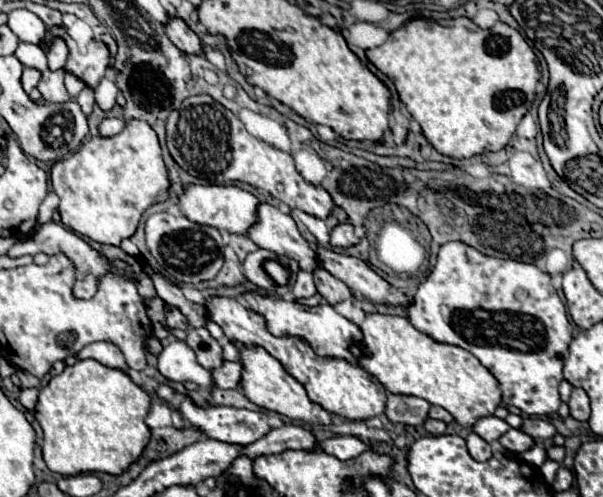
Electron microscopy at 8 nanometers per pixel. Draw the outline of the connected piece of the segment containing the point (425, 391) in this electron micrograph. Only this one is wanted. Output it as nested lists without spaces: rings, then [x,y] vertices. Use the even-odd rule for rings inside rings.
[[[365,314],[365,320],[359,324],[363,332],[361,344],[353,342],[349,344],[351,354],[357,358],[357,362],[373,374],[391,394],[405,394],[405,396],[419,396],[423,400],[429,400],[431,404],[437,404],[451,412],[457,424],[461,426],[473,426],[477,418],[491,416],[495,408],[501,404],[501,390],[499,382],[493,378],[493,374],[467,350],[451,344],[443,344],[433,340],[431,336],[419,332],[407,318],[403,316],[391,316],[391,314]]]

